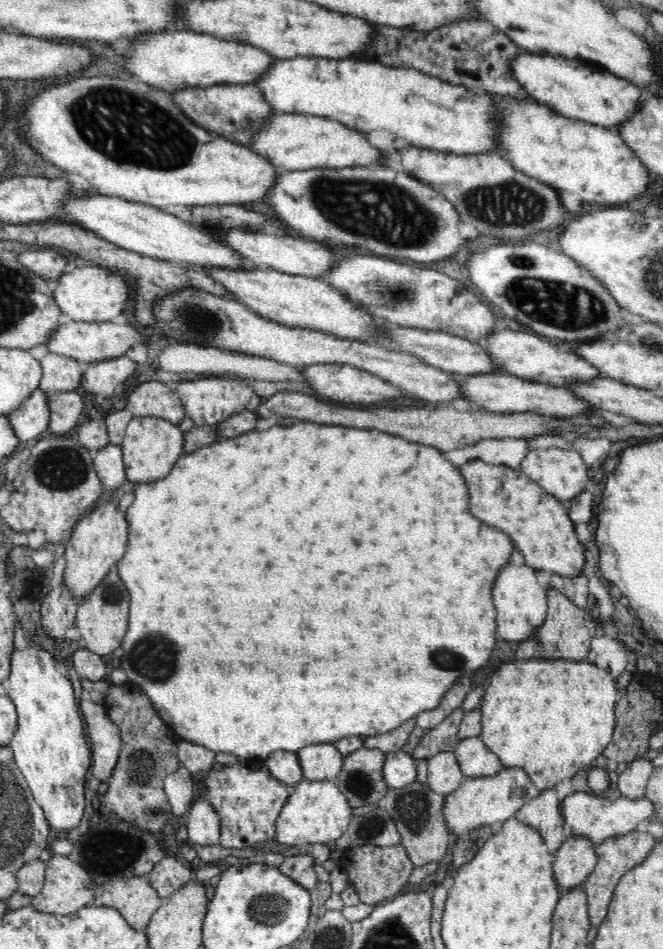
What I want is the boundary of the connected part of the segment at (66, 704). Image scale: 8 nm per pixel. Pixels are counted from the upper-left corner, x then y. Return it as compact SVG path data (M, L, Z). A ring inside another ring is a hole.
M27 641L24 650L14 649L11 654L11 671L6 682L6 689L17 709L17 729L10 740L16 764L24 775L32 796L38 806L42 807L54 836L76 828L84 814L84 782L90 768L90 746L84 735L84 723L79 711L74 688L65 672L58 671L54 654L40 647L34 641Z

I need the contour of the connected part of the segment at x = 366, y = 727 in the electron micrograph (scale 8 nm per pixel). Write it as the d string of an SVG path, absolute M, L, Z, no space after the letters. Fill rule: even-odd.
M300 421L284 428L274 425L264 432L250 431L235 436L232 440L221 438L205 447L201 447L190 453L183 453L181 458L174 463L166 477L151 483L137 483L134 486L135 499L126 510L127 542L124 556L117 565L120 579L124 580L128 592L130 592L129 624L127 634L122 641L121 647L124 653L121 656L121 668L129 678L129 682L138 686L151 701L154 710L164 719L164 722L175 732L176 735L194 744L200 744L217 752L234 754L239 760L246 761L249 758L268 758L276 750L286 752L298 752L300 748L312 744L332 743L335 744L340 738L348 736L370 737L384 734L398 728L406 720L414 719L418 712L430 710L439 706L440 700L450 690L451 686L468 670L482 668L490 660L494 642L496 640L497 626L494 622L494 604L492 604L492 584L498 574L498 568L502 568L510 554L514 552L513 540L498 532L496 528L490 528L476 520L468 510L469 487L465 477L456 470L452 462L448 462L436 447L426 446L420 443L408 441L402 437L376 430L347 427L344 425L318 426L310 421Z

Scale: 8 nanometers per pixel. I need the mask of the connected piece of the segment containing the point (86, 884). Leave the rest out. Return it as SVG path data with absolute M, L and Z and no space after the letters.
M52 855L45 862L45 880L43 888L35 896L32 896L30 907L42 914L67 915L75 913L78 909L92 905L94 901L95 882L88 872L80 866L80 863L63 855Z

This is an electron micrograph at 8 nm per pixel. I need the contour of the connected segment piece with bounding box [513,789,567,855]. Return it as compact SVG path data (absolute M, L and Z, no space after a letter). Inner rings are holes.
M546 789L526 802L522 808L518 808L518 812L513 817L517 822L526 824L538 833L543 840L543 846L546 846L547 852L552 855L567 839L566 833L563 832L563 822L559 816L557 801L556 791Z

